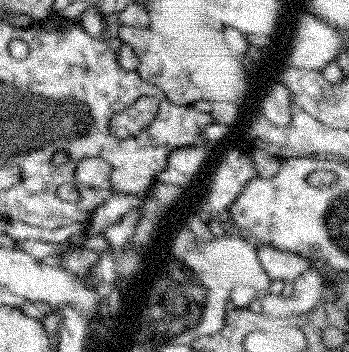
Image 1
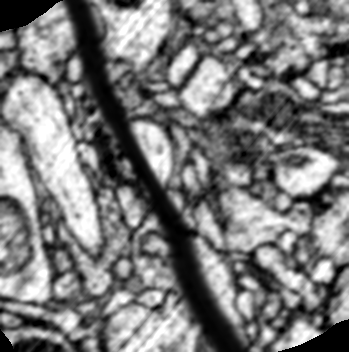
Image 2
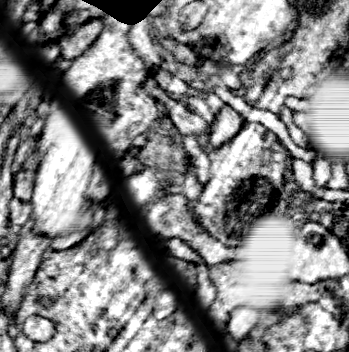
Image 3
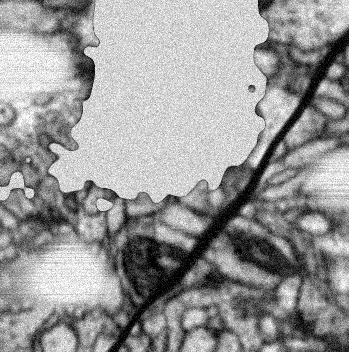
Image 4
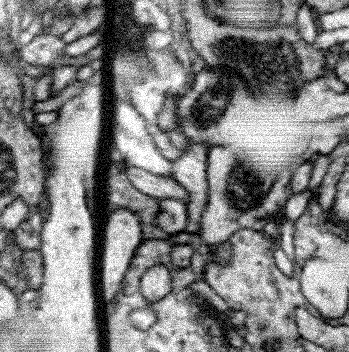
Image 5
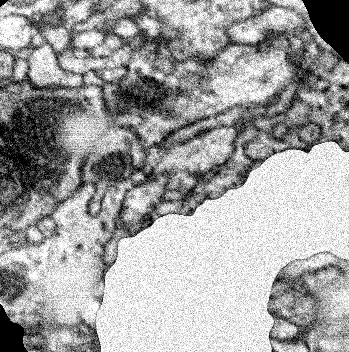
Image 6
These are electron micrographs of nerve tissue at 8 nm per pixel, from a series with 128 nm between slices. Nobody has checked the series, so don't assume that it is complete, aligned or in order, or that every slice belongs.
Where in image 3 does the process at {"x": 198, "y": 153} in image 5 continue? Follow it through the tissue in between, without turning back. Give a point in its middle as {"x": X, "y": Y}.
{"x": 228, "y": 120}

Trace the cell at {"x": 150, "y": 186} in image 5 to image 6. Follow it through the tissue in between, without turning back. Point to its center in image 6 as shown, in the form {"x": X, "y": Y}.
{"x": 180, "y": 183}

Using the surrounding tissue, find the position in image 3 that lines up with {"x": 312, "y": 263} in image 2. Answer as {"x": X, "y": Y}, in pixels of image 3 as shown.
{"x": 244, "y": 343}

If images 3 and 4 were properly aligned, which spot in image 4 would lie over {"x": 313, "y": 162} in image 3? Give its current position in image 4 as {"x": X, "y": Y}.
{"x": 204, "y": 326}

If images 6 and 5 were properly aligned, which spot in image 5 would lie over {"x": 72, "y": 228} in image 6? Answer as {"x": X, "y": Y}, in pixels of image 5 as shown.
{"x": 162, "y": 56}

